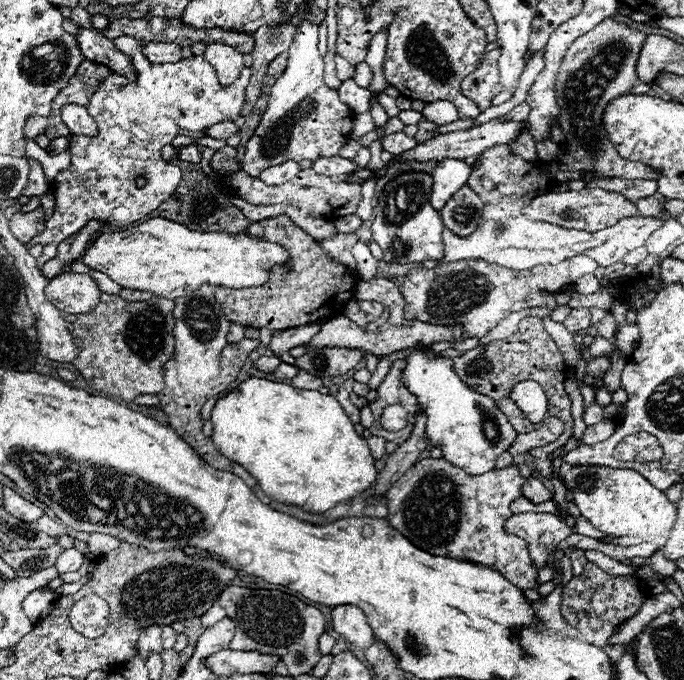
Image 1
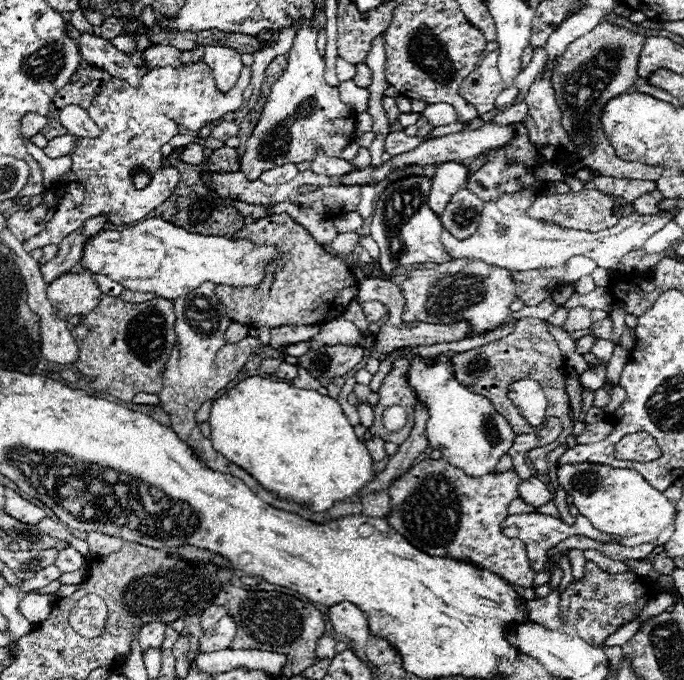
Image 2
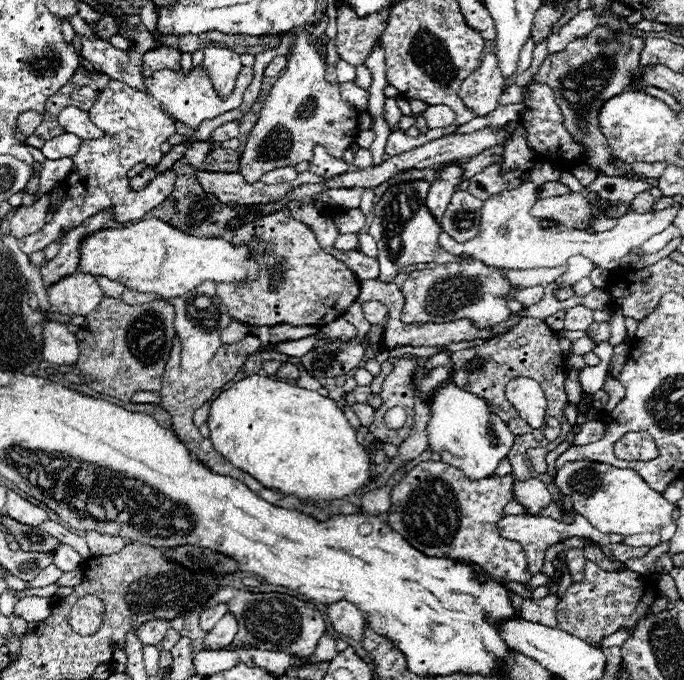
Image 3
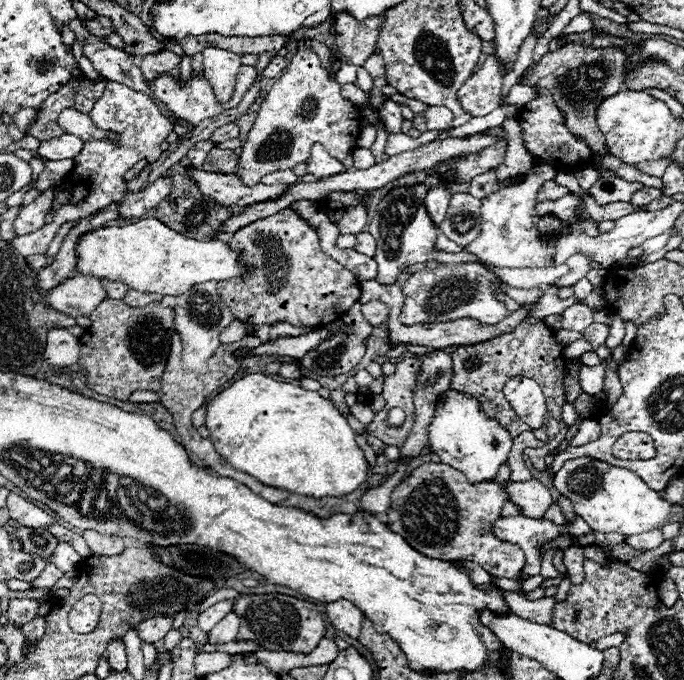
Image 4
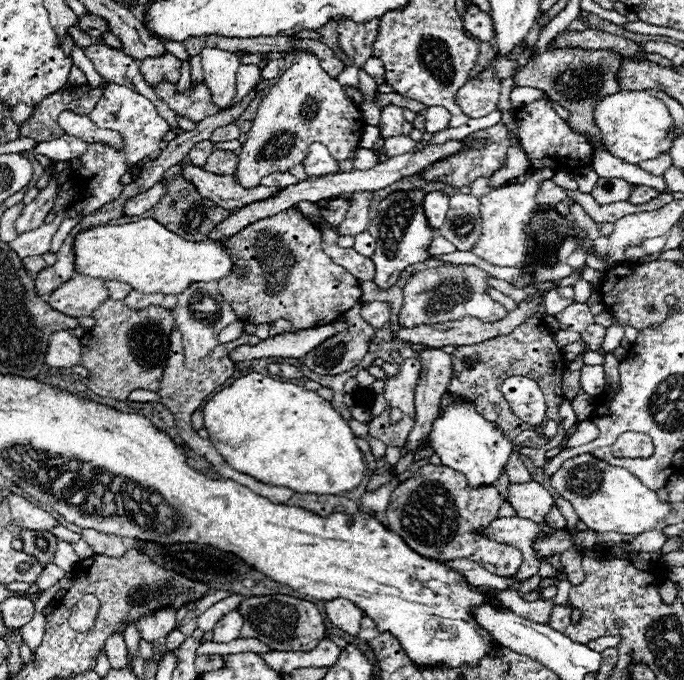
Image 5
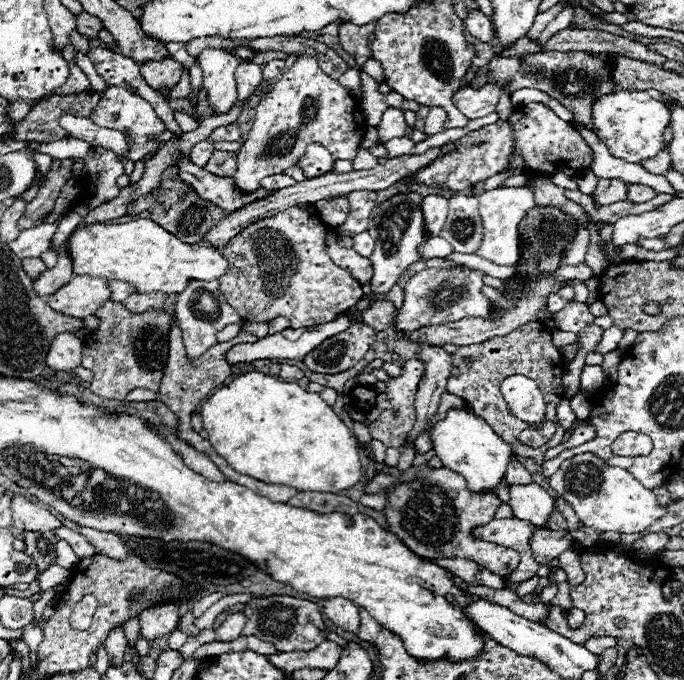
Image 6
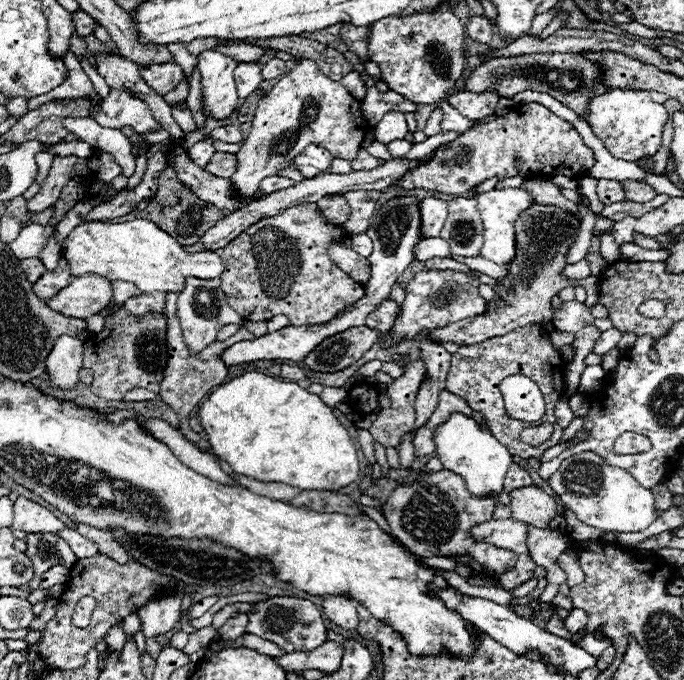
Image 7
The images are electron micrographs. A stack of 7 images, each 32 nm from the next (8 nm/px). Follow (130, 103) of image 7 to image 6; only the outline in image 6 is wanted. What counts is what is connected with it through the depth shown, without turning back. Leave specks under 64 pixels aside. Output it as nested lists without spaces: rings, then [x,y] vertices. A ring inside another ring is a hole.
[[[110,86],[106,90],[106,94],[102,96],[102,100],[98,102],[98,106],[94,108],[94,112],[90,114],[92,120],[96,120],[96,124],[100,124],[102,128],[120,128],[126,134],[126,140],[130,144],[130,158],[136,162],[140,158],[144,158],[146,154],[154,154],[158,150],[158,142],[152,142],[150,136],[164,132],[164,124],[156,118],[152,106],[148,102],[144,102],[140,96],[132,94],[126,88],[116,88]]]

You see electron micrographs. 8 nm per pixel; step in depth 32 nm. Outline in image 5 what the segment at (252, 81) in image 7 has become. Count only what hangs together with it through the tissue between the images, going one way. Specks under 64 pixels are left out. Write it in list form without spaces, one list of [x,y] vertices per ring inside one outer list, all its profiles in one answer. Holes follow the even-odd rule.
[[[240,64],[236,72],[236,100],[234,102],[244,100],[260,80],[262,80],[262,72],[256,64]]]

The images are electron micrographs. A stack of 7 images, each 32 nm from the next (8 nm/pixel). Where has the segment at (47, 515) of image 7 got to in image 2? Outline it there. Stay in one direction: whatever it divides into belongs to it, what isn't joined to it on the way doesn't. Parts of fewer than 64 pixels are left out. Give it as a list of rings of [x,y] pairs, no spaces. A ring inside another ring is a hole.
[[[6,488],[4,512],[10,514],[12,518],[24,522],[24,524],[38,524],[42,518],[46,518],[46,512],[42,508],[30,504],[28,500],[24,500],[20,494],[16,494],[10,488]]]

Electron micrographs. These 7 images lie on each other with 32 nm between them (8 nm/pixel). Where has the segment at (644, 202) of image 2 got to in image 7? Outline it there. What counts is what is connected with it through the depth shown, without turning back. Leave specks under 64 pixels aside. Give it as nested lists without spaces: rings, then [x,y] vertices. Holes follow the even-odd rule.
[[[624,180],[622,188],[624,188],[624,198],[630,202],[648,202],[648,200],[658,196],[658,192],[652,186],[648,186],[646,182]]]

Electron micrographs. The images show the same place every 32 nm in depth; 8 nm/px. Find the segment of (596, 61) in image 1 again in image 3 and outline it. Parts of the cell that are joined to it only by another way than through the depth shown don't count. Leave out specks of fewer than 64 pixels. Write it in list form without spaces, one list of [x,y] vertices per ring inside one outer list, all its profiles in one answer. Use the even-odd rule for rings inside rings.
[[[596,26],[588,34],[588,38],[578,38],[570,42],[558,54],[548,54],[532,78],[532,82],[550,86],[552,92],[556,94],[554,96],[556,104],[564,114],[564,128],[572,132],[574,140],[580,140],[588,148],[588,156],[584,158],[584,164],[590,164],[592,168],[600,170],[606,176],[620,176],[624,168],[632,168],[636,174],[648,176],[648,178],[660,178],[664,172],[662,164],[648,164],[648,162],[646,164],[635,162],[630,166],[624,162],[618,162],[618,166],[608,164],[608,158],[612,158],[612,152],[606,142],[606,136],[600,132],[600,126],[598,126],[598,110],[604,104],[604,100],[608,100],[610,96],[616,96],[618,92],[624,92],[630,84],[630,76],[638,70],[642,44],[644,44],[642,38],[614,34],[604,26]],[[596,40],[608,40],[608,44],[596,44]]]

